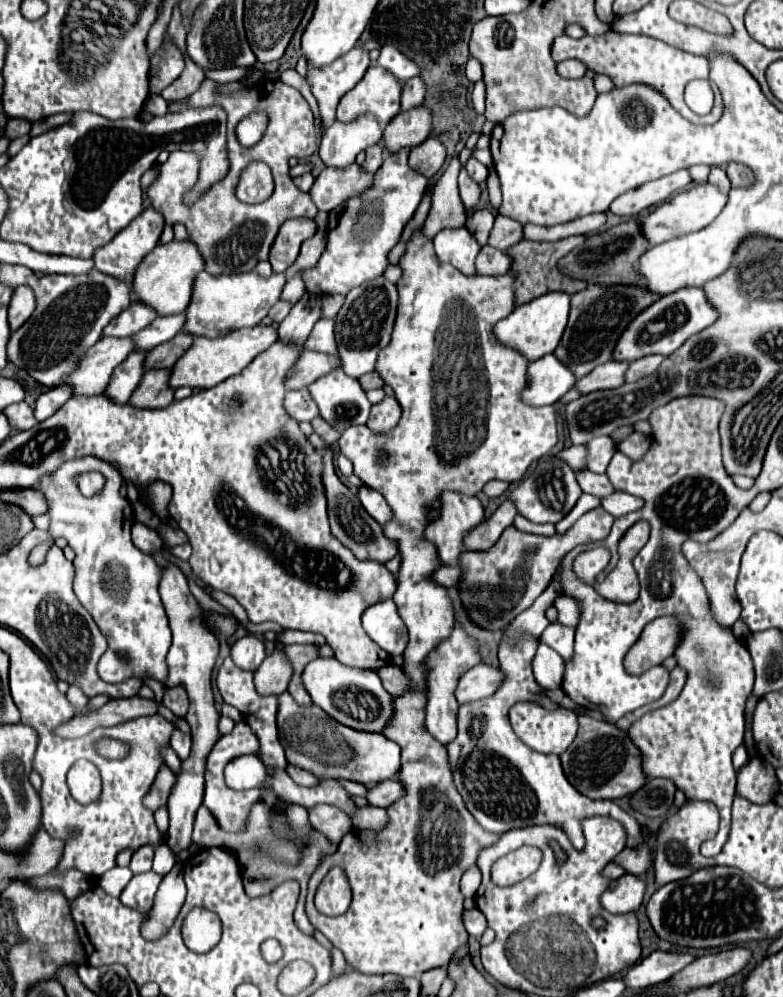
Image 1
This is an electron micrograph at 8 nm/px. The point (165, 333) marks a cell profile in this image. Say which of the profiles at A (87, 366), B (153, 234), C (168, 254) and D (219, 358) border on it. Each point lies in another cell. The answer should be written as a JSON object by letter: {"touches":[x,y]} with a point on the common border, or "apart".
{"A":{"touches":[132,342]},"B":"apart","C":{"touches":[171,313]},"D":"apart"}

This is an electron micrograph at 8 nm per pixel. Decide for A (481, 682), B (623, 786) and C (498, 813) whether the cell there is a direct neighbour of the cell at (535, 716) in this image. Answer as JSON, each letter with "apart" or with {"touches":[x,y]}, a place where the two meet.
{"A":"apart","B":{"touches":[575,735]},"C":{"touches":[519,736]}}

